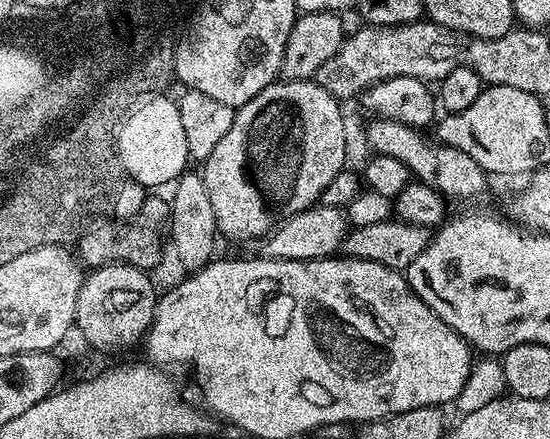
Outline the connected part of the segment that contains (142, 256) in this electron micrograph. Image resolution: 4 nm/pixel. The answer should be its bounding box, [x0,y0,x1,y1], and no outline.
[76,195,169,271]

